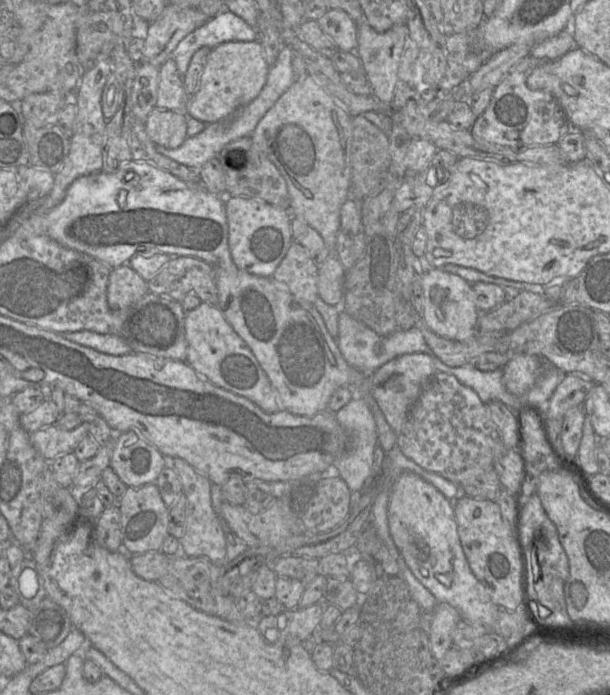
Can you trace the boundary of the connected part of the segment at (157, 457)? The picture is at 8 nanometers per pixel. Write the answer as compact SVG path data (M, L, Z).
M133 431L115 433L112 470L127 487L155 483L169 459Z

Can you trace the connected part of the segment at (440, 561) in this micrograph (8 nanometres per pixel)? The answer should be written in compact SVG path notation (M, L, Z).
M403 472L389 496L390 535L413 575L438 603L448 603L464 620L491 625L497 619L499 607L490 600L469 567L458 536L453 502L419 475Z

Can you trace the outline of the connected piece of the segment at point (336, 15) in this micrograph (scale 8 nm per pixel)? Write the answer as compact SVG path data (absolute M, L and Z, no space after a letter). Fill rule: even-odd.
M328 9L323 16L317 19L317 22L339 50L355 53L357 25L346 12L339 9Z

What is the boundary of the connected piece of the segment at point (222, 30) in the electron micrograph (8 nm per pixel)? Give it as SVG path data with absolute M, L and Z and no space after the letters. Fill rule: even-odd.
M224 9L202 26L187 34L175 47L170 58L184 77L193 54L202 47L214 48L225 42L257 40L257 31L242 18Z

